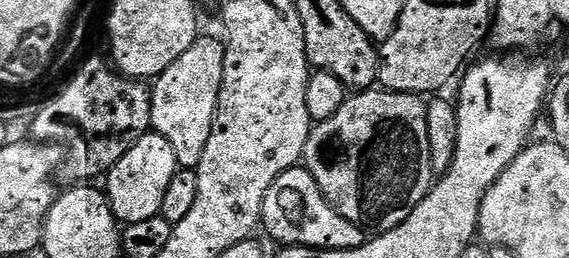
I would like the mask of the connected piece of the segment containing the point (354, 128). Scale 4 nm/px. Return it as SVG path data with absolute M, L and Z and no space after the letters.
M377 87L346 96L343 107L339 107L331 119L316 122L310 128L303 168L315 179L326 203L352 225L360 225L374 234L399 227L435 181L427 139L426 102L416 93L391 93Z

